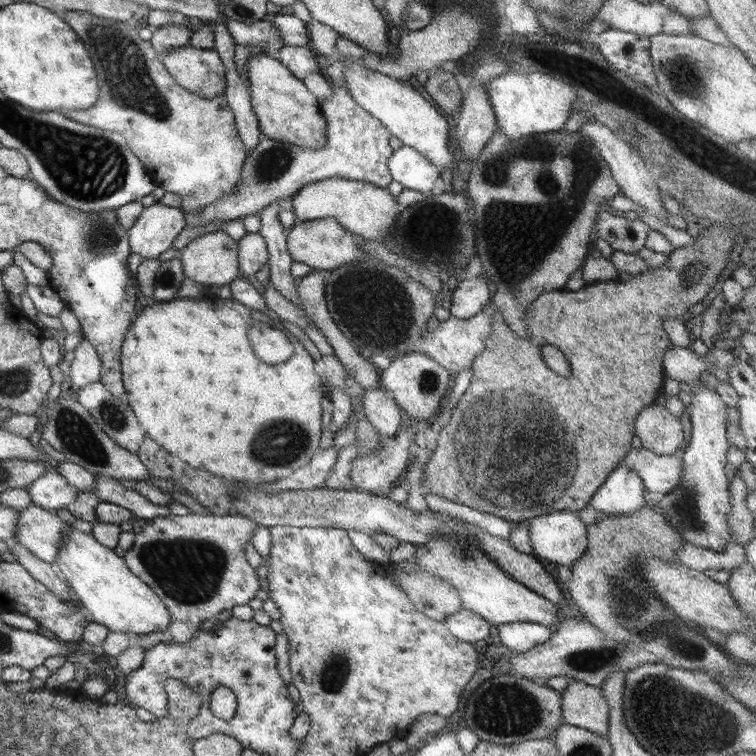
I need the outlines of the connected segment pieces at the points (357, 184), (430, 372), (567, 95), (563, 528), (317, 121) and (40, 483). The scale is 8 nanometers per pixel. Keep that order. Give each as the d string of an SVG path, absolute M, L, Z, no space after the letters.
M332 177L304 185L287 201L286 206L296 214L300 222L334 217L353 235L363 236L364 240L384 242L392 235L390 229L402 211L402 207L396 207L397 203L398 201L387 188L380 188L369 182Z
M416 352L400 356L395 359L387 370L383 371L381 385L389 392L397 405L408 414L414 422L422 423L432 416L436 416L443 399L447 399L449 393L451 373L439 366L430 357Z
M530 71L530 73L512 73L506 72L488 80L486 84L486 93L492 103L492 109L495 109L497 128L506 133L510 141L520 139L526 135L534 133L551 133L563 129L568 118L572 104L576 102L576 91L568 84L563 84L562 79L556 79L542 71Z
M558 510L533 518L528 522L528 532L530 532L530 546L535 553L534 556L540 561L548 560L554 564L570 567L574 561L584 555L588 547L588 526L576 511Z
M264 52L250 55L246 70L254 114L257 114L264 137L310 149L318 149L326 143L328 122L322 114L321 102L276 56Z
M44 471L27 490L37 506L50 512L56 512L77 500L77 492L60 472Z

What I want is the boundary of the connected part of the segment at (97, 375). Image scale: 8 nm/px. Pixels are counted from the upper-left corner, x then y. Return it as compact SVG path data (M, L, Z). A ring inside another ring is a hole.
M83 339L74 350L74 360L70 366L70 378L79 389L101 380L102 362L94 346Z

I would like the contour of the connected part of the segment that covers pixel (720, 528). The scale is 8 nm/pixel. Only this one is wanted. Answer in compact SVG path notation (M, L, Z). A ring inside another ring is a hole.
M700 380L690 385L695 385L690 392L691 402L688 408L693 430L689 446L680 452L682 480L656 506L670 526L682 535L682 540L713 552L722 552L732 540L732 532L726 520L731 508L727 476L729 466L726 463L726 454L731 446L726 435L727 406L716 390L703 386Z

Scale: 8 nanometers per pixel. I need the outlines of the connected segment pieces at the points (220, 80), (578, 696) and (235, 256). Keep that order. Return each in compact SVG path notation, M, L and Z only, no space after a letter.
M190 44L170 49L161 56L174 80L190 93L212 98L226 92L226 68L212 49L200 49Z
M569 679L560 705L566 724L607 736L610 708L599 687Z
M224 230L208 232L203 236L197 236L182 250L181 261L184 274L196 284L210 286L224 286L240 277L239 268L239 244Z

